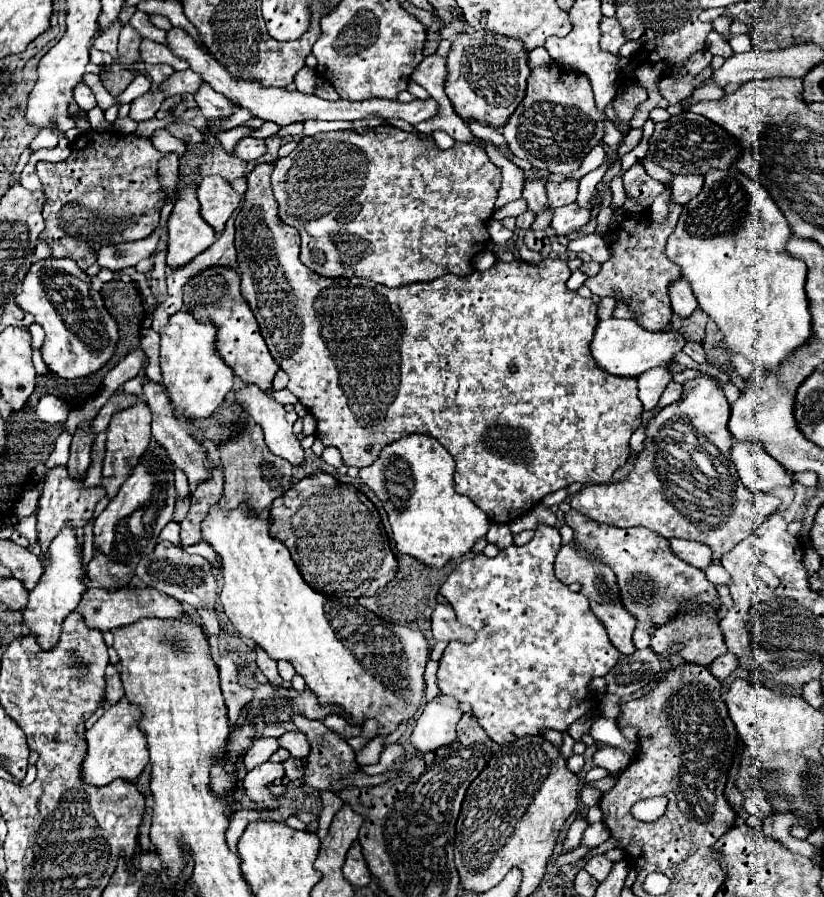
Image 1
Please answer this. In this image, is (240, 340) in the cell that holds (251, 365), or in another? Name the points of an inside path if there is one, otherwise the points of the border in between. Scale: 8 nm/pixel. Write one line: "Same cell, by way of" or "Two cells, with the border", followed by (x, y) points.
Same cell, by way of (241, 353)

